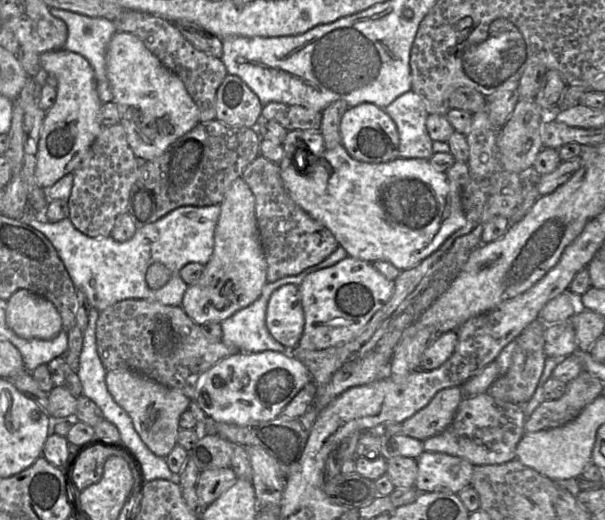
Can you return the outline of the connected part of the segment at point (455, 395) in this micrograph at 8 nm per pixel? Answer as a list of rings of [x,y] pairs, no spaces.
[[[459,386],[438,391],[426,406],[401,423],[401,434],[423,441],[444,431],[451,424],[463,398]]]

